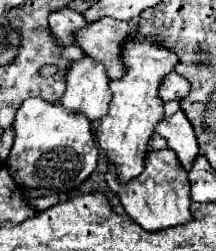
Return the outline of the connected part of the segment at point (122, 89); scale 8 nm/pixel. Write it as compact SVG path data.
M137 35L123 47L123 63L127 65L127 75L109 83L113 99L109 103L109 113L97 125L97 143L107 157L107 163L115 167L119 181L129 183L143 173L145 155L149 153L149 139L155 135L155 125L165 117L157 89L163 77L173 71L177 57L175 53L161 49L161 45L153 45L145 37Z

